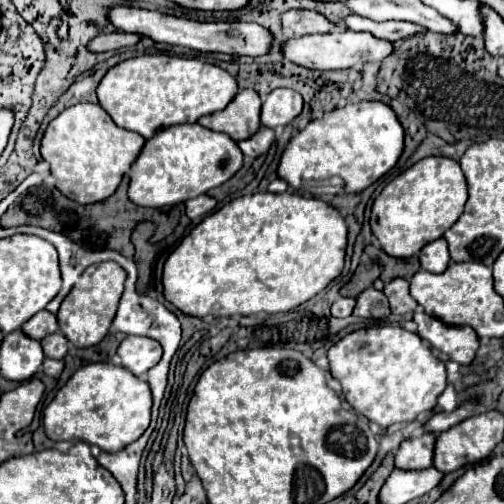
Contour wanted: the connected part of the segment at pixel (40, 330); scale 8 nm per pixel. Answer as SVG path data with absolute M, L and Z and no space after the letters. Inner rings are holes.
M40 311L38 315L34 315L32 319L28 319L28 321L22 325L22 331L24 331L28 337L40 341L40 339L44 339L46 335L58 331L56 315L52 315L50 311Z

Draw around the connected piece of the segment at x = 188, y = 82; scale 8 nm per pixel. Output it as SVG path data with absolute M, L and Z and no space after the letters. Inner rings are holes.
M142 55L112 67L98 89L100 105L122 129L150 139L178 123L196 123L202 115L222 111L238 93L236 79L216 65L172 55Z

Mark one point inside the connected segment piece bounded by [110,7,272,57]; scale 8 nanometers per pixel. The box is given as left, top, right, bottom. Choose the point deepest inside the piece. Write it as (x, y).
(238, 38)

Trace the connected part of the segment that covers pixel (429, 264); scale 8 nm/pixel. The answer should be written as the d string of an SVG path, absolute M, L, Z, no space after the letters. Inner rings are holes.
M436 239L434 243L428 243L420 251L420 263L422 269L436 273L436 271L446 271L446 265L450 265L450 253L448 253L448 243L446 239Z

